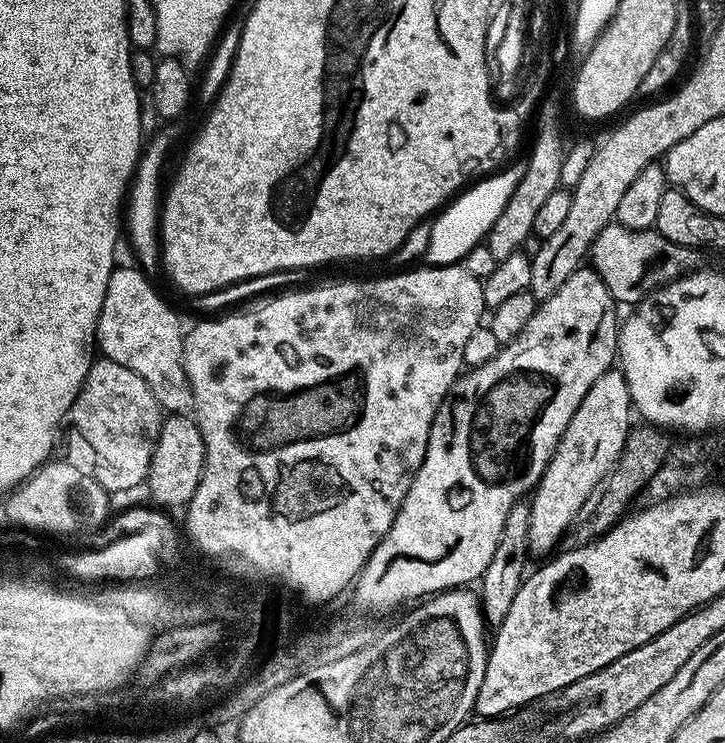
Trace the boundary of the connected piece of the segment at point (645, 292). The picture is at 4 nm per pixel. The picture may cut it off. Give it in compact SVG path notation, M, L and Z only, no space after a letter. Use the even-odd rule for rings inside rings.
M615 222L607 224L592 244L590 253L591 267L606 282L612 291L613 300L621 305L635 306L645 299L655 288L671 285L673 281L684 278L693 270L701 267L697 249L684 248L680 244L670 242L660 232L646 230L630 230Z

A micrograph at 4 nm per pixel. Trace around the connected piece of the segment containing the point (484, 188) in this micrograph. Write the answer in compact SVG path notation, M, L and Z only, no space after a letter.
M522 160L509 166L473 183L437 215L438 220L431 223L431 236L424 255L429 265L457 264L487 237L528 169L527 163Z

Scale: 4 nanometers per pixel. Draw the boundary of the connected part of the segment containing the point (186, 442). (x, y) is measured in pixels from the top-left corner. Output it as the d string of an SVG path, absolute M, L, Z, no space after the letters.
M168 414L163 417L158 442L150 458L146 489L152 495L151 503L164 510L183 509L194 498L198 482L204 473L204 443L200 425L188 414Z

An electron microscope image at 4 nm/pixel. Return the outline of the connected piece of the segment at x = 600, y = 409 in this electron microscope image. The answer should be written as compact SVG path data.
M610 370L602 374L602 378L598 378L598 382L590 386L590 390L586 390L582 406L574 410L570 426L566 426L555 454L531 493L529 553L551 553L563 541L564 533L576 523L588 497L604 483L604 477L612 471L622 454L634 424L632 416L634 417L632 399L623 372Z

